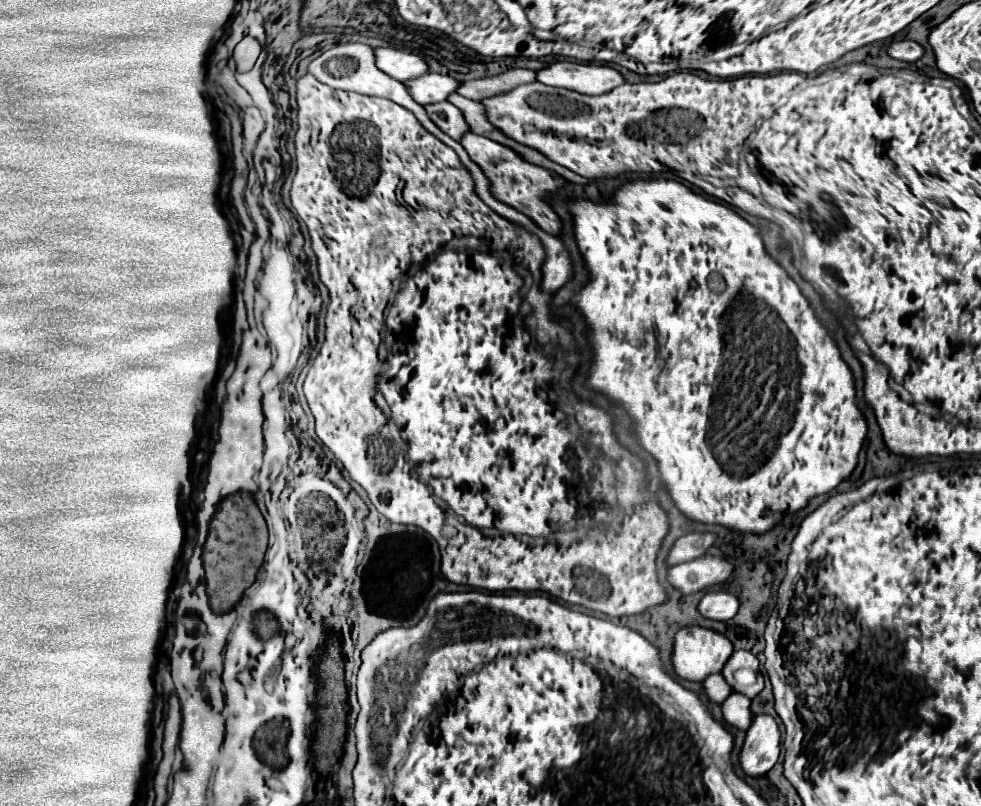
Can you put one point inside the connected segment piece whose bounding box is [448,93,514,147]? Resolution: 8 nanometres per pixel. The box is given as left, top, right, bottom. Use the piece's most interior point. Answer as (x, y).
(473, 112)

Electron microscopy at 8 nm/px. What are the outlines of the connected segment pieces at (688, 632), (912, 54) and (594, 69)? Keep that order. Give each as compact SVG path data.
M698 625L684 627L674 635L672 667L680 679L700 683L708 675L720 673L732 651L734 647L724 635Z
M892 41L886 47L886 53L898 61L918 61L924 55L924 49L916 41Z
M556 61L548 65L546 69L536 73L536 81L550 87L570 89L582 95L606 93L608 89L614 89L616 85L624 83L622 75L608 65L574 61Z

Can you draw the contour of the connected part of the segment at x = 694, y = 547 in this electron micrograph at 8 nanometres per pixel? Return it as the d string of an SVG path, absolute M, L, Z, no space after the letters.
M688 533L688 535L682 535L672 545L672 549L668 551L668 557L664 561L666 561L666 565L692 561L692 559L704 555L706 549L714 545L714 541L716 541L716 537L712 533Z

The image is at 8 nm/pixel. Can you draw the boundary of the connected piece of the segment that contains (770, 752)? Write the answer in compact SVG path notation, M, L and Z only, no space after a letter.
M754 715L740 749L740 767L750 777L768 773L780 755L780 731L770 715Z

